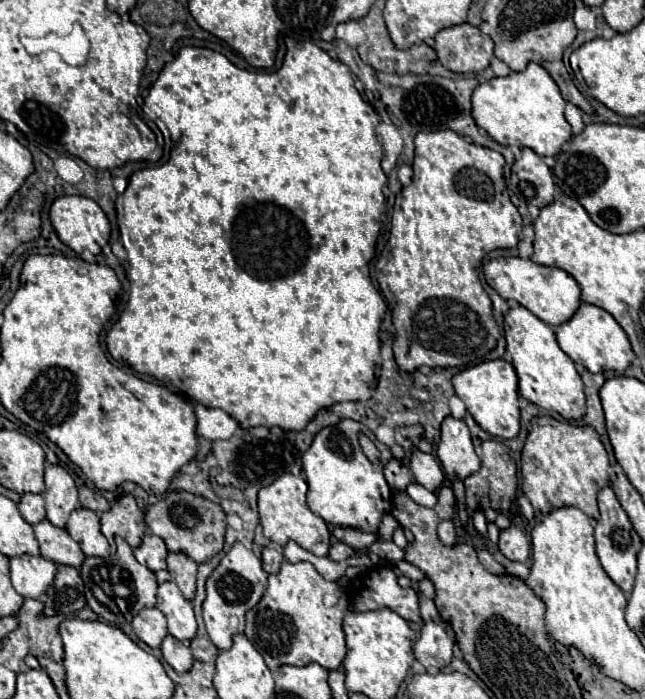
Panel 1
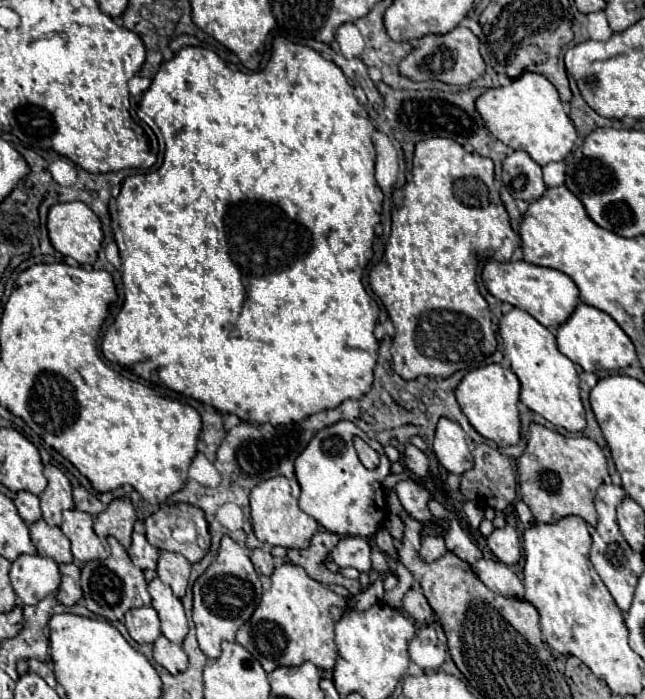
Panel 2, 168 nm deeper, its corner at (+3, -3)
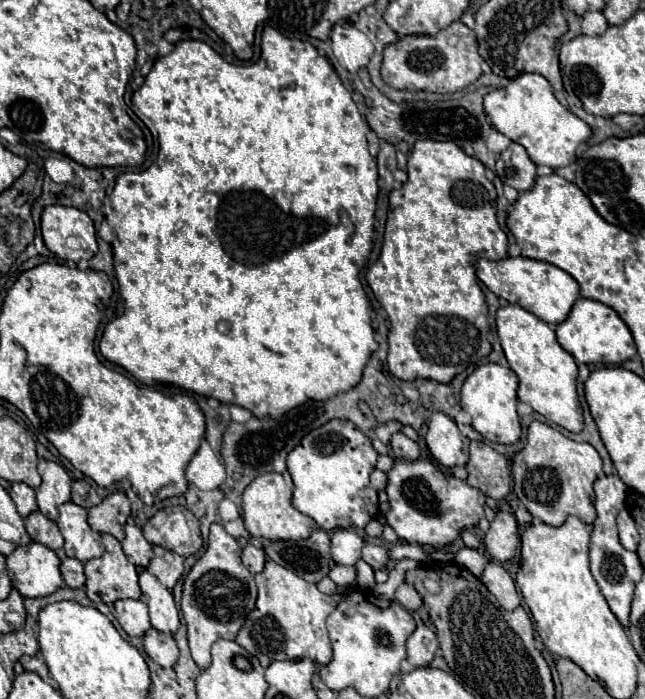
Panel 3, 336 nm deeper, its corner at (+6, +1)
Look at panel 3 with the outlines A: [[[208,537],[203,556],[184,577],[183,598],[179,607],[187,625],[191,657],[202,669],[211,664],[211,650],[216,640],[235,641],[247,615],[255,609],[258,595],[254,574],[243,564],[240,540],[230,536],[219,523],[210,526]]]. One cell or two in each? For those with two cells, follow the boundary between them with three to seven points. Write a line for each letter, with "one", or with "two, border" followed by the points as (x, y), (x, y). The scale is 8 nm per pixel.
A: one

